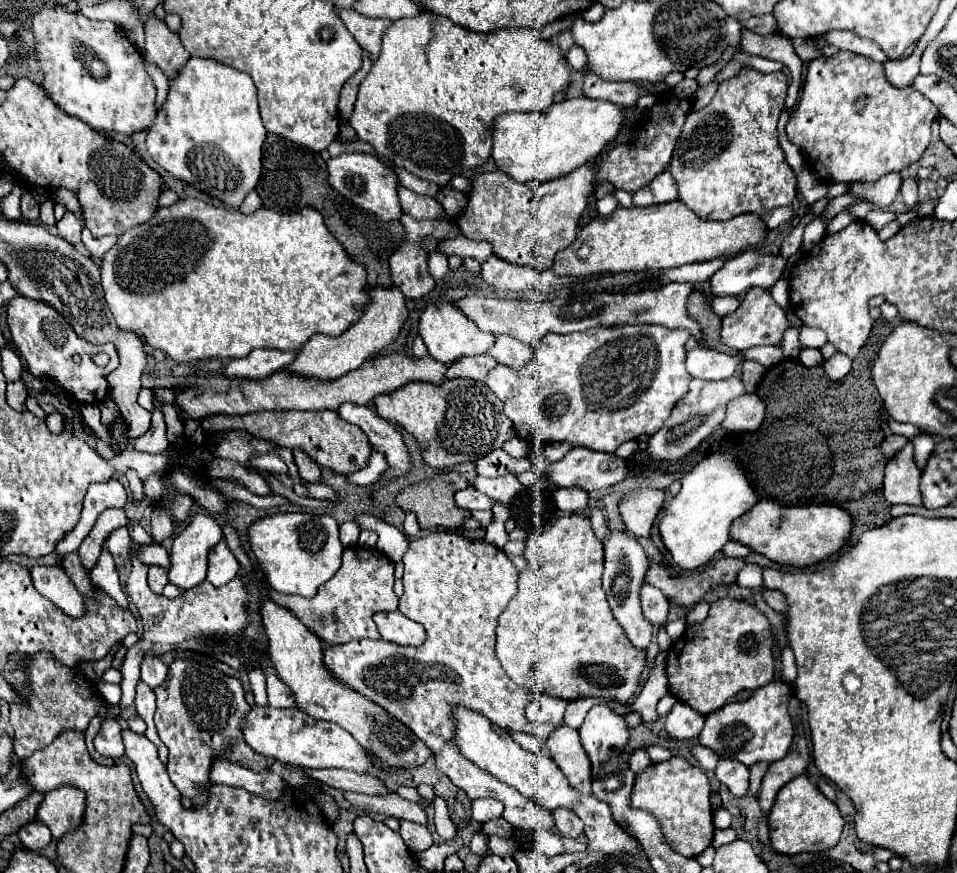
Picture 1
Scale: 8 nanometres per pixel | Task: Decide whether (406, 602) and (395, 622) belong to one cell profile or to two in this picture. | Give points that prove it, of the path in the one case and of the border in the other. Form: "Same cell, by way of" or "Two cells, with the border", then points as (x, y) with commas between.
Two cells, with the border (424, 628), (423, 625), (421, 625), (421, 623), (413, 621), (413, 619), (409, 619), (409, 617), (406, 617), (401, 611), (398, 610)

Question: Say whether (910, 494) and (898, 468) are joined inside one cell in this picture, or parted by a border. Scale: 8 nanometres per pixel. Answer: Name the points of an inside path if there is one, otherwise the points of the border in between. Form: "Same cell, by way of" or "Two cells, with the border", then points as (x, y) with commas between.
Same cell, by way of (908, 481)

